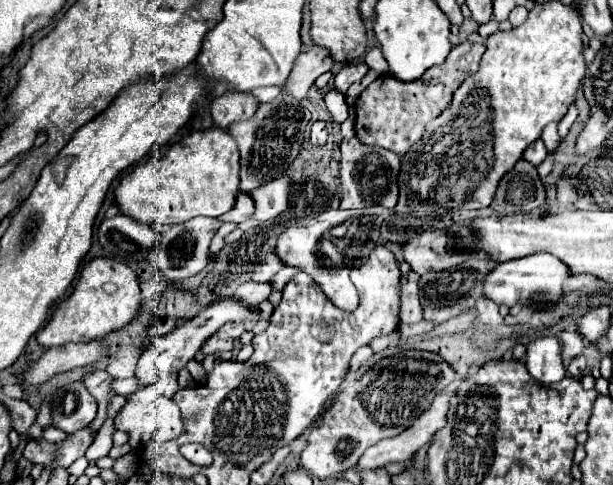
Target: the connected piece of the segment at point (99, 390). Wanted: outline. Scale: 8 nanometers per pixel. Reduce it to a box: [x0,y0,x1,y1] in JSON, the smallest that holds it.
[83,371,115,435]

